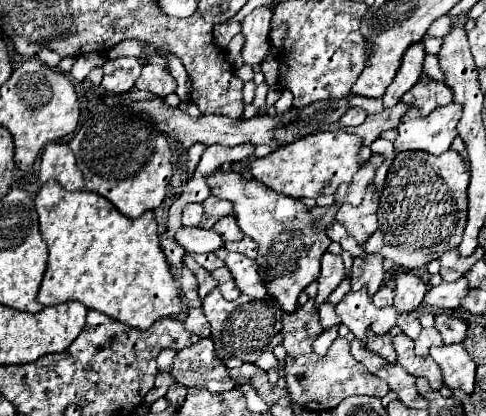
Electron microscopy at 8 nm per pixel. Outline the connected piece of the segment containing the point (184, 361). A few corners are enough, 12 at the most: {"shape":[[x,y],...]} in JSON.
{"shape":[[211,339],[181,349],[171,375],[223,393],[235,385]]}

